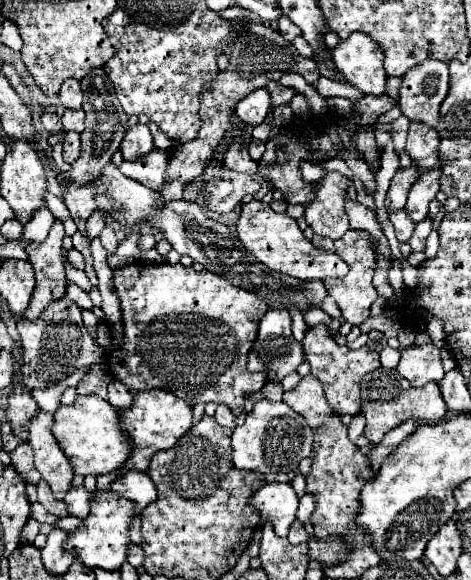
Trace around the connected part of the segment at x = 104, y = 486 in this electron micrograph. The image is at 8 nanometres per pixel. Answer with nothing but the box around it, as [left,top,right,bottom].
[96,473,117,492]

